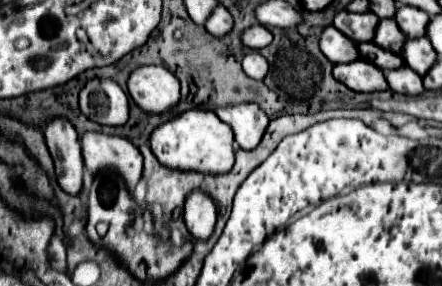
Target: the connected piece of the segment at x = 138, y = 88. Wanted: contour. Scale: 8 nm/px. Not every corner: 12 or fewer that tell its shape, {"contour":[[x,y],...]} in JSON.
{"contour":[[138,67],[128,91],[144,113],[162,115],[180,101],[166,67]]}

